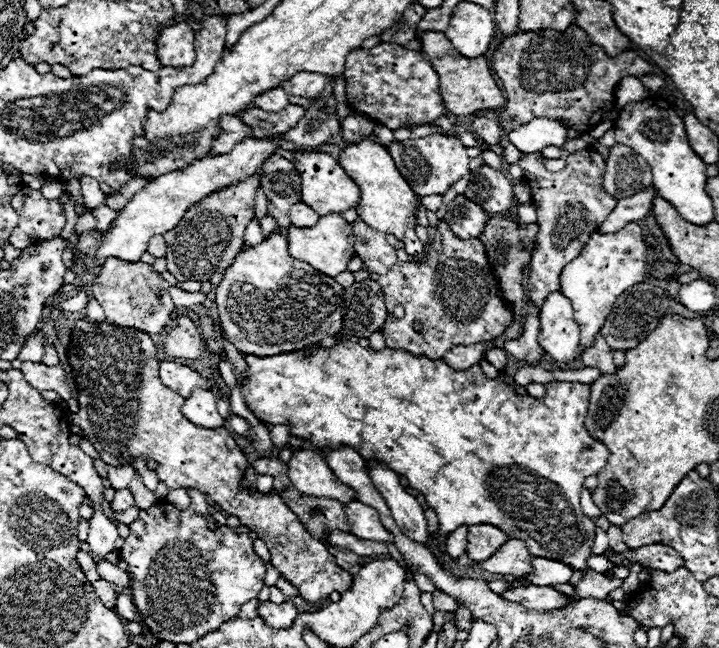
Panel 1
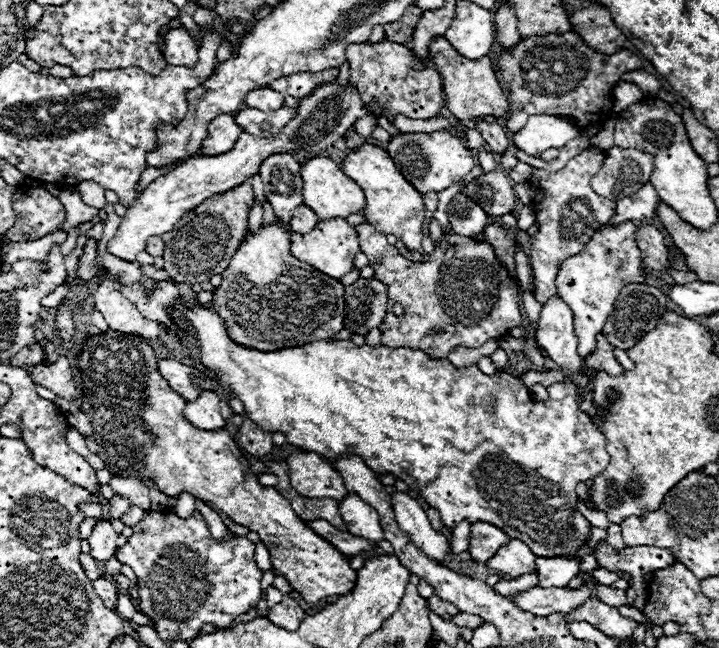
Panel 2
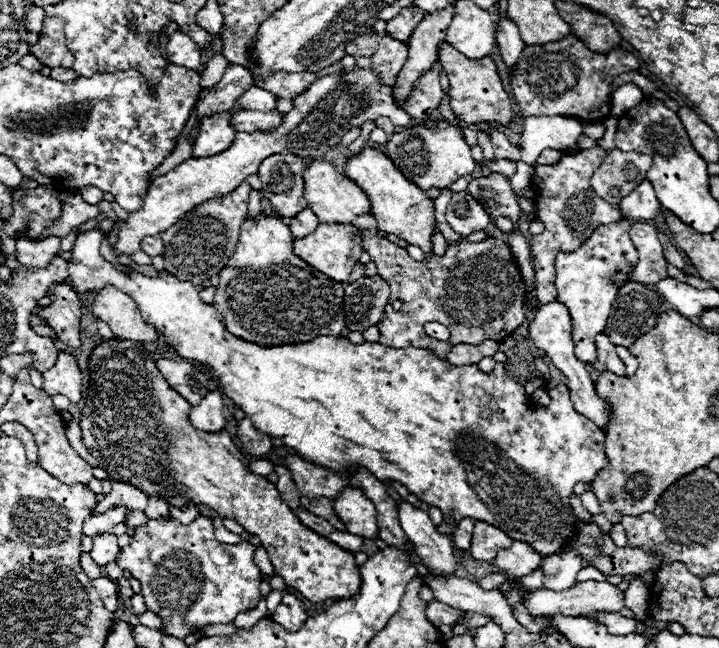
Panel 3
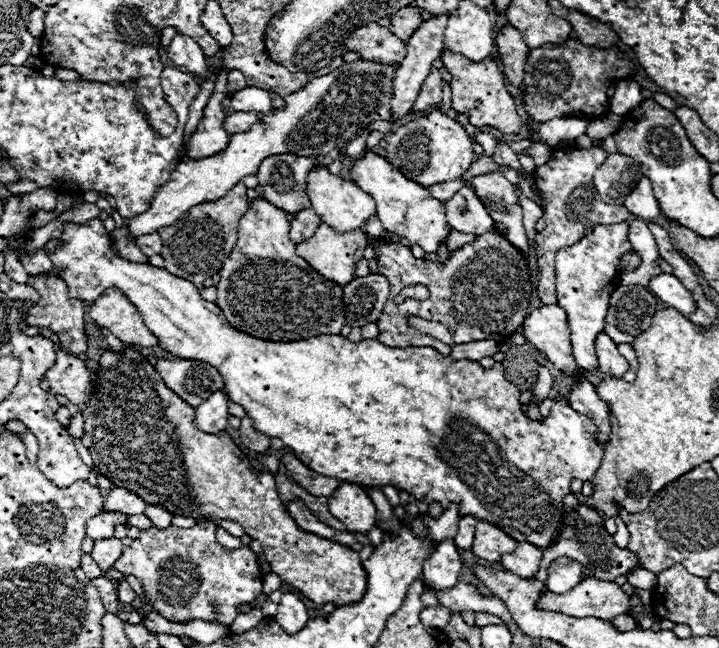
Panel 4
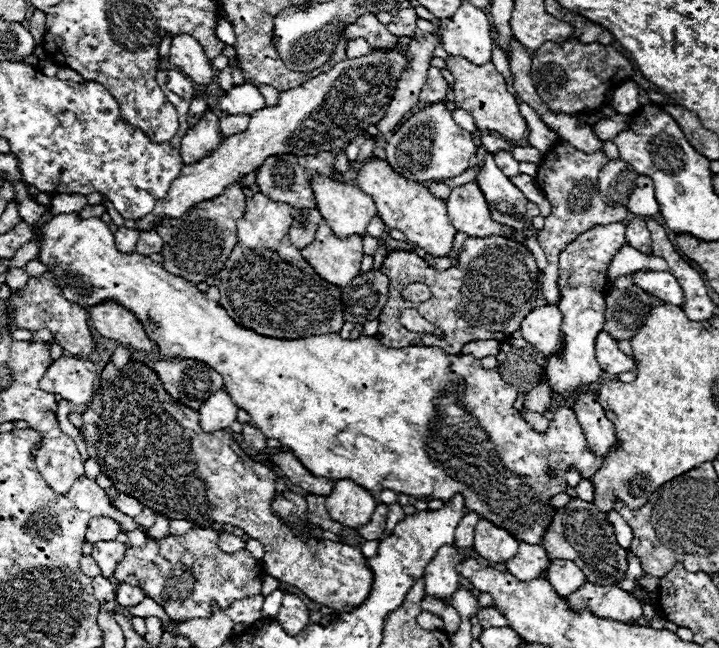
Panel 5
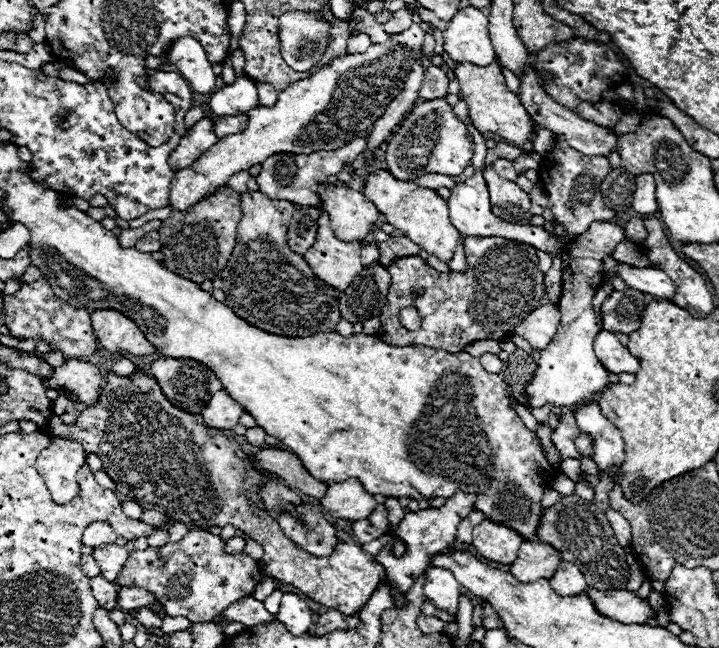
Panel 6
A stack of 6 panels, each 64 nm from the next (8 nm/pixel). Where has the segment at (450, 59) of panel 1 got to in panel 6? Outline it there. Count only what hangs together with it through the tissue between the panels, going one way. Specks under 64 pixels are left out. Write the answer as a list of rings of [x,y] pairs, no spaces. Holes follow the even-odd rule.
[[[464,62],[462,66],[454,66],[454,74],[460,82],[460,98],[466,100],[468,114],[470,114],[472,124],[476,126],[478,132],[498,134],[504,140],[518,144],[518,146],[532,140],[532,136],[534,136],[532,118],[528,116],[526,108],[522,106],[518,94],[510,92],[506,88],[506,80],[504,80],[504,74],[500,72],[498,62],[492,62],[490,66],[484,66],[484,68]]]

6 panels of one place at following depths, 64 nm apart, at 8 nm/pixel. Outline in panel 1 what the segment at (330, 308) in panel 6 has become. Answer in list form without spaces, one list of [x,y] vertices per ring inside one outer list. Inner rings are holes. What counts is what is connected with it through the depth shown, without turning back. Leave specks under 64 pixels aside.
[[[270,232],[260,244],[242,250],[230,270],[224,272],[222,282],[216,286],[216,310],[226,340],[230,340],[238,352],[256,356],[274,356],[282,352],[302,350],[308,344],[322,342],[324,338],[342,330],[342,302],[344,288],[330,276],[314,270],[310,264],[294,260],[288,254],[288,240],[282,232]]]

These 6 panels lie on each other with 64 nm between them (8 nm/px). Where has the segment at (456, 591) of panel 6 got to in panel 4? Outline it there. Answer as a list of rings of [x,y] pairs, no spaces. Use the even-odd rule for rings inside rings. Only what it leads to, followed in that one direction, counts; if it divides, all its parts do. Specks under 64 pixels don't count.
[[[454,540],[440,542],[434,550],[434,554],[424,562],[424,584],[428,590],[446,590],[452,588],[458,582],[462,568],[462,558],[458,554],[458,548]]]

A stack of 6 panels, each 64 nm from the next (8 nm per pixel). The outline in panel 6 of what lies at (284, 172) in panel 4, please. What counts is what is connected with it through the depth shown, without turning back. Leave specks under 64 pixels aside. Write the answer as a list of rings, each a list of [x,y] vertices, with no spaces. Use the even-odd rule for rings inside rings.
[[[354,138],[354,142],[342,146],[342,150],[332,152],[318,152],[318,154],[272,154],[262,162],[262,172],[256,176],[256,182],[260,186],[260,192],[278,198],[288,200],[300,206],[320,206],[322,198],[318,194],[318,186],[326,184],[330,174],[338,174],[344,170],[344,166],[350,166],[358,154],[362,154],[366,148],[366,138]]]

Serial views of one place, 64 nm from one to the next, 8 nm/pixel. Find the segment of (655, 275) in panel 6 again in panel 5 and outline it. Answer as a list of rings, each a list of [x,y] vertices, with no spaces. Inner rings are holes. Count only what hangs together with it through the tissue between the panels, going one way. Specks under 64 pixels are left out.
[[[638,270],[632,272],[632,280],[638,288],[642,288],[644,292],[660,298],[666,304],[674,304],[674,306],[682,306],[684,296],[682,296],[682,288],[678,286],[676,278],[670,272],[656,272],[656,270]]]

